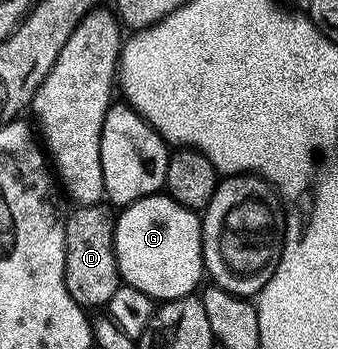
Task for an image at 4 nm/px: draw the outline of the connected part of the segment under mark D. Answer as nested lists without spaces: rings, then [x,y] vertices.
[[[87,205],[77,207],[72,210],[73,214],[68,214],[65,222],[65,242],[67,243],[67,267],[65,268],[65,278],[67,279],[67,291],[71,291],[71,299],[86,311],[93,309],[104,310],[115,299],[115,291],[122,287],[121,272],[117,262],[117,252],[115,251],[115,231],[117,227],[105,227],[114,221],[115,217],[109,209],[101,205]]]

